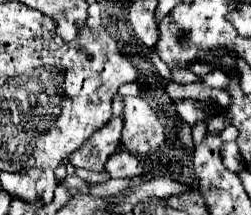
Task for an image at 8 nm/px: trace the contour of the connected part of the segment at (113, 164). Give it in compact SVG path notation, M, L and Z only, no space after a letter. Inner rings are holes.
M119 150L109 156L105 170L111 178L133 178L143 174L143 164L135 154L129 154L127 150Z

